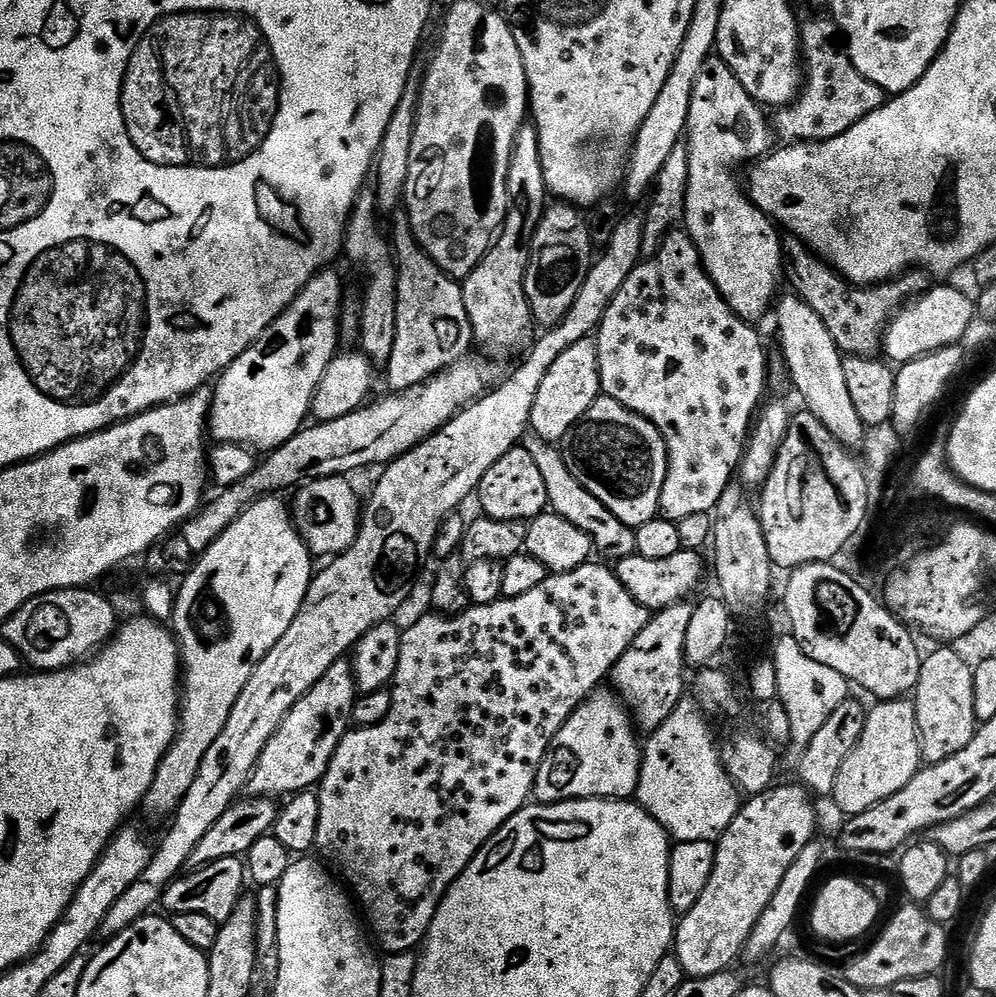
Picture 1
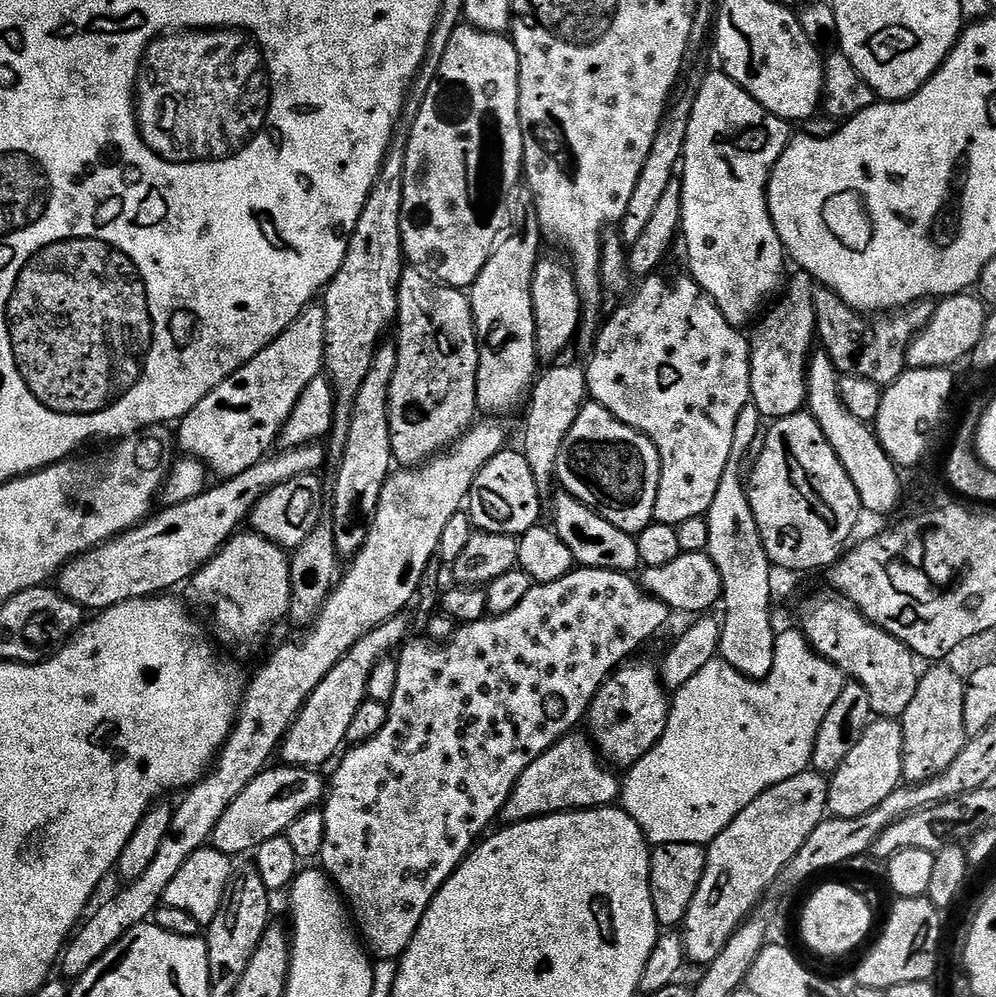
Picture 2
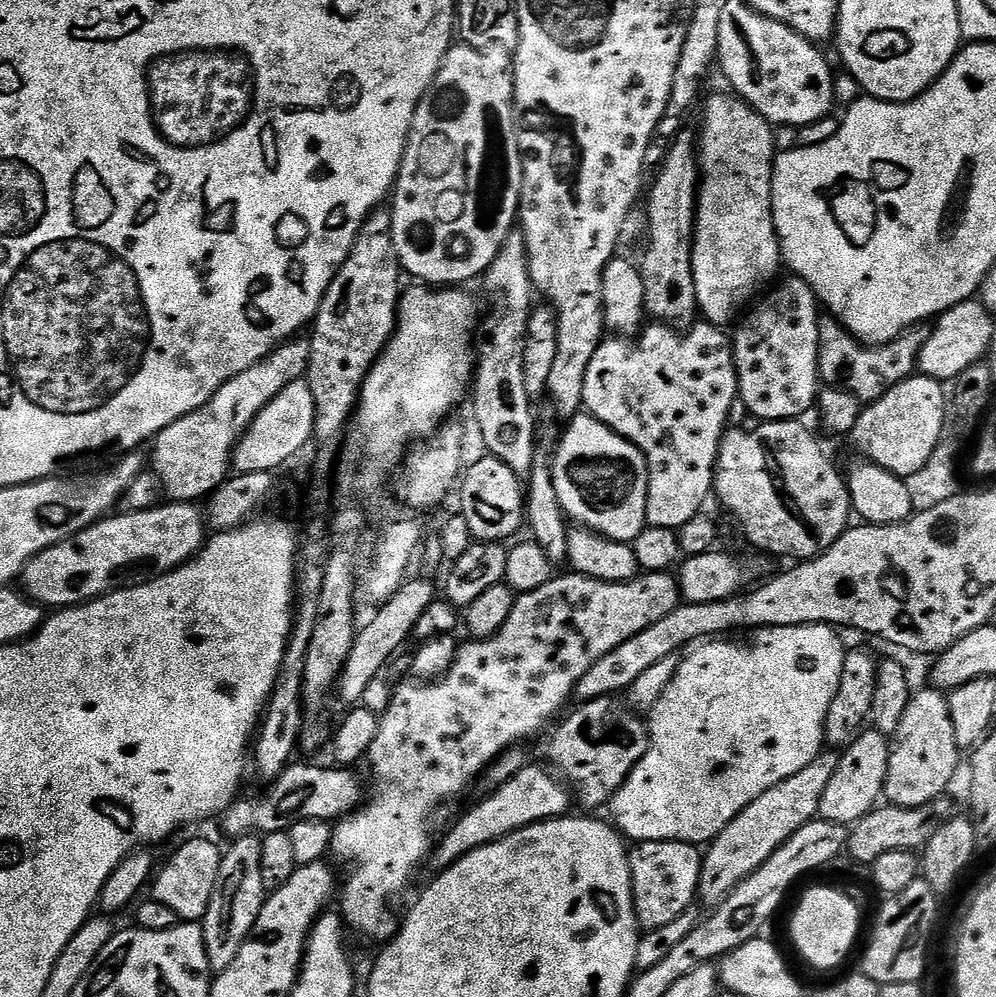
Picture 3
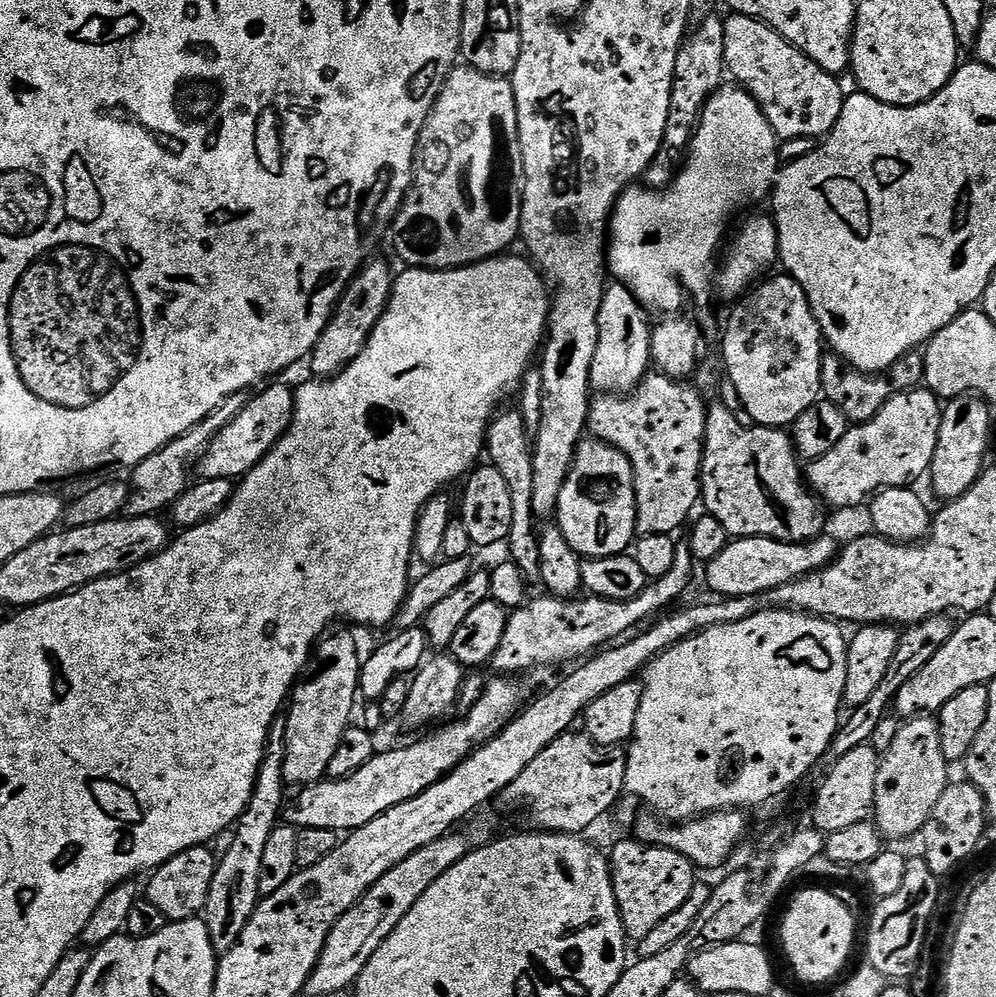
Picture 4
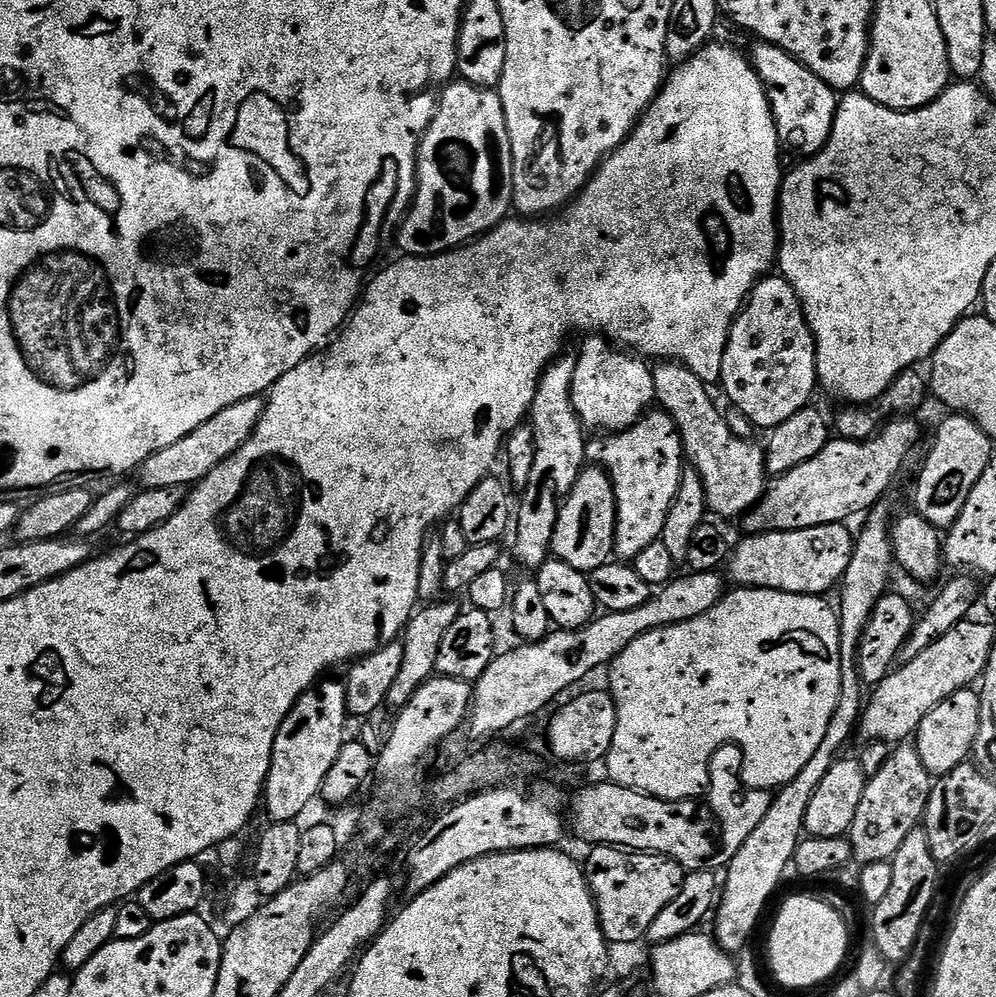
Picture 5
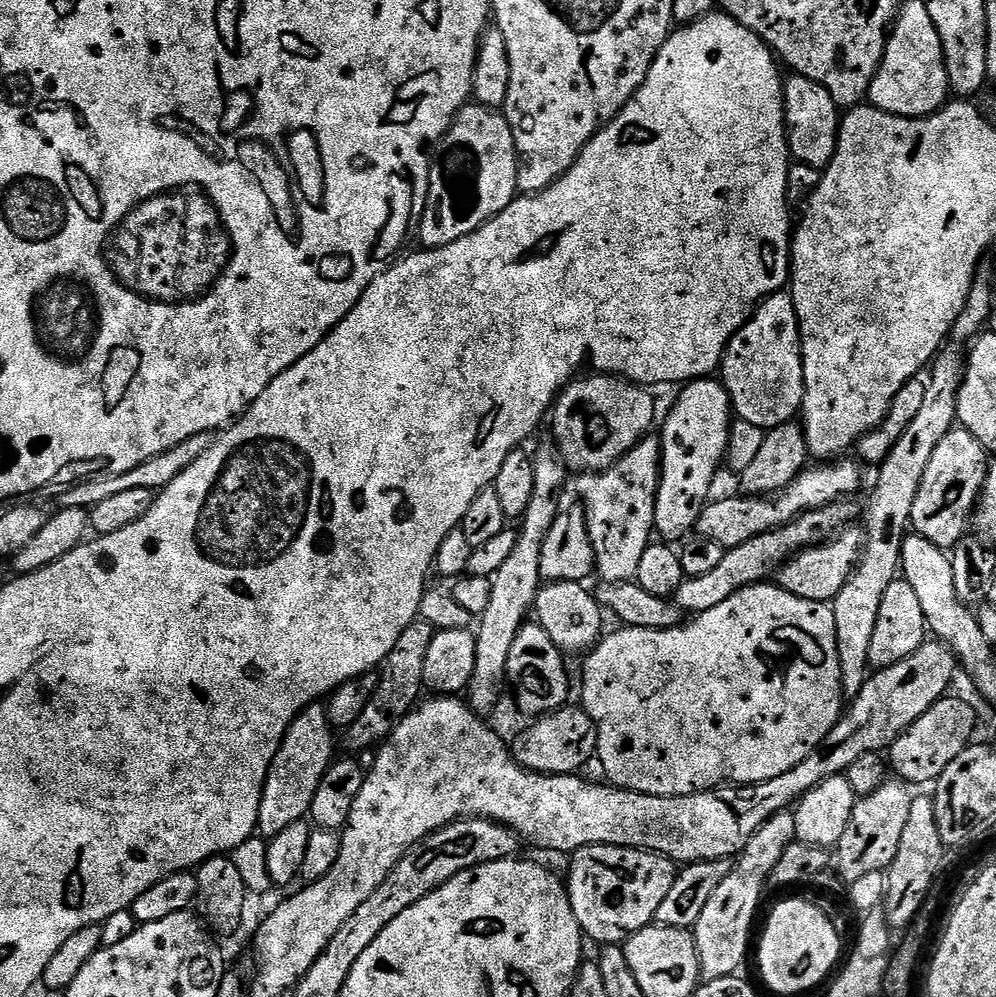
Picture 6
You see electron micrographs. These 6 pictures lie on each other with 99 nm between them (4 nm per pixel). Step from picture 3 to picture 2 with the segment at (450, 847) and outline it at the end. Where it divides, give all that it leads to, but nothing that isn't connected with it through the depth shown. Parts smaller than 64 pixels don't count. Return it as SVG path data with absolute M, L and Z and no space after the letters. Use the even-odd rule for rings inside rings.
M569 734L560 739L549 750L543 752L527 770L518 778L516 788L510 794L506 802L502 816L505 821L519 822L521 820L533 820L536 816L550 816L553 812L571 812L586 808L599 808L601 806L612 806L621 799L622 780L605 761L602 759L597 747L587 735Z

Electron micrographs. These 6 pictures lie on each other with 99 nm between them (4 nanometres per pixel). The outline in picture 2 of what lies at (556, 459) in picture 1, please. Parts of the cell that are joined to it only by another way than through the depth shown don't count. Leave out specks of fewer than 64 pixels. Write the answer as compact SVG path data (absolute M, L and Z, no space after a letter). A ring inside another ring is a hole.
M560 490L557 493L556 501L552 504L551 523L558 538L562 538L566 546L570 546L570 554L579 567L625 574L635 573L641 567L636 536L633 533L618 530L618 526L606 522L606 518L599 516L590 506L578 502L578 498L574 498L568 492Z

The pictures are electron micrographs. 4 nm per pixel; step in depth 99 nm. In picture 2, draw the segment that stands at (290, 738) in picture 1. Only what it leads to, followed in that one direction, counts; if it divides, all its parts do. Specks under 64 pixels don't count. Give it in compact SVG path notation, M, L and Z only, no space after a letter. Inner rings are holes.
M403 615L392 616L374 630L370 630L370 634L363 636L332 667L330 674L326 674L326 678L318 682L318 686L309 694L307 702L292 721L291 728L281 742L280 756L282 754L281 761L285 765L318 768L333 755L333 758L337 755L336 750L341 744L343 747L348 737L354 713L358 710L358 706L362 706L364 700L369 699L368 683L371 672L380 660L395 653L409 635L408 624L404 619Z

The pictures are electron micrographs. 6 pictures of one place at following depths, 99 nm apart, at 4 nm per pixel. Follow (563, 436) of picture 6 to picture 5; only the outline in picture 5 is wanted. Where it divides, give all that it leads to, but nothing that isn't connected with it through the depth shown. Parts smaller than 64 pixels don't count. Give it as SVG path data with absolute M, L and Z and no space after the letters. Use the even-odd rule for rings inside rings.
M592 334L576 356L572 401L585 429L601 428L604 434L624 432L653 407L656 399L652 368L647 359L629 354L607 336Z

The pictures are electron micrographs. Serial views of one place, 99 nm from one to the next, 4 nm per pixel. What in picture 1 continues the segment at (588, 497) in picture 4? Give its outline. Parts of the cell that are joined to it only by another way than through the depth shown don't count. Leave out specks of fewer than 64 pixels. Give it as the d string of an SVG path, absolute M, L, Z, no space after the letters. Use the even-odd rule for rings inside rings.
M602 394L564 437L562 451L570 474L627 528L635 530L657 519L668 451L662 434L649 420Z

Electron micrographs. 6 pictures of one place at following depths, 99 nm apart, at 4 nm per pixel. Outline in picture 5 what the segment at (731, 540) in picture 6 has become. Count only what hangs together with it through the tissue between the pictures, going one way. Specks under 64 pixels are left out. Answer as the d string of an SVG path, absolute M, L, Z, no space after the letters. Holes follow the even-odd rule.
M892 418L876 435L868 440L829 439L828 444L810 462L802 462L784 476L771 481L759 504L743 517L744 532L793 532L806 530L814 526L843 524L851 521L851 516L867 514L874 505L881 503L888 492L888 487L900 476L900 471L908 464L916 443L920 440L920 428L912 418Z

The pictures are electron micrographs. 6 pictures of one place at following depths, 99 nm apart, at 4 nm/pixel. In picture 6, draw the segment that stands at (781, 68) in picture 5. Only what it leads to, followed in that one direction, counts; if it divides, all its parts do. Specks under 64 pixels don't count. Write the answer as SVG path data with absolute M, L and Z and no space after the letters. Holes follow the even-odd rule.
M799 74L789 77L784 85L784 119L788 129L788 151L795 163L797 160L808 168L823 170L836 153L836 143L840 137L841 109L834 102L830 90L826 90L826 86Z

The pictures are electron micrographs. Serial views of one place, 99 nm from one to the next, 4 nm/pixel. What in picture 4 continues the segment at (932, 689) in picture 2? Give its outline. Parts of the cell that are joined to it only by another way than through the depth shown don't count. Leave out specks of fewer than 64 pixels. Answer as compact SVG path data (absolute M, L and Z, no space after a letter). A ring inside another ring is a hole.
M928 714L905 719L894 742L890 742L890 750L880 756L878 778L874 782L874 823L885 841L904 840L922 832L938 798L950 785L948 768L950 761L942 750L937 721Z

